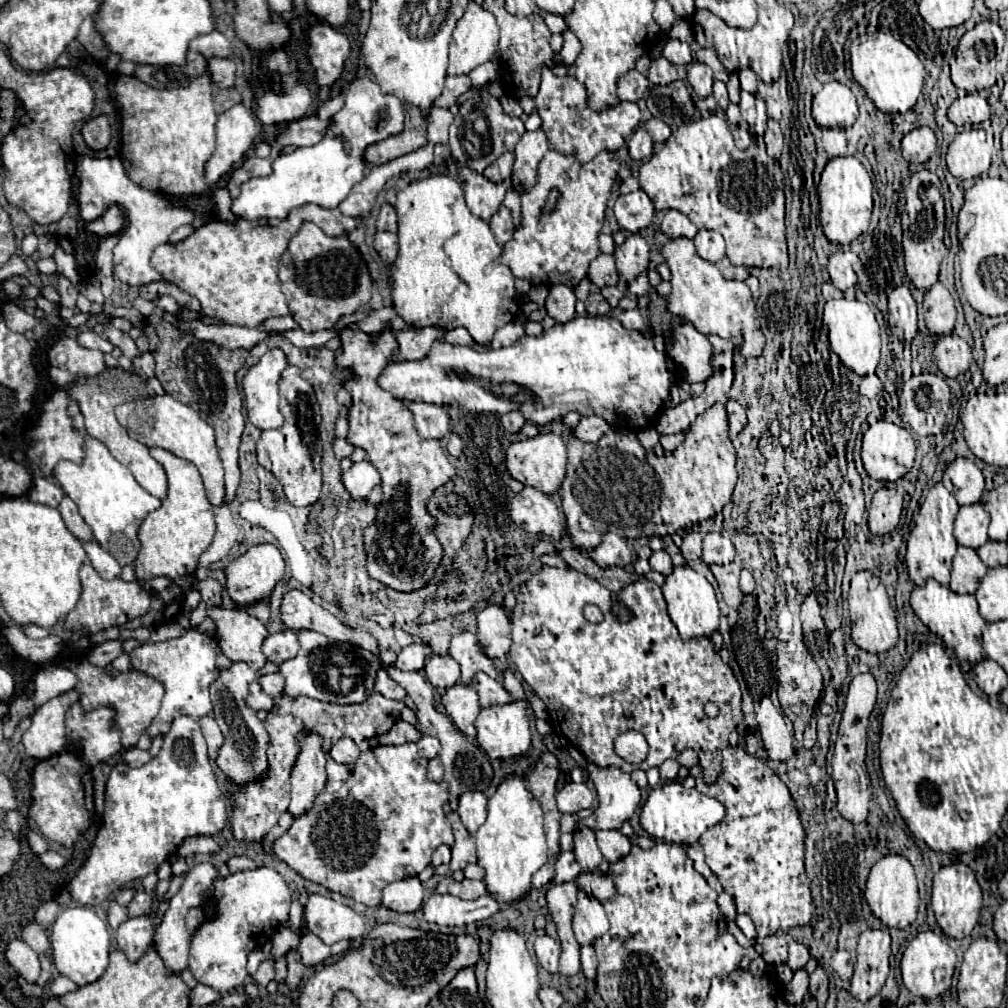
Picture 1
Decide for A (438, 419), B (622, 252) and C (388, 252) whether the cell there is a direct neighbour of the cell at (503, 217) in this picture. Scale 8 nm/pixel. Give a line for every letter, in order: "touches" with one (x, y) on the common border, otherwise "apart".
A: apart
B: apart
C: apart

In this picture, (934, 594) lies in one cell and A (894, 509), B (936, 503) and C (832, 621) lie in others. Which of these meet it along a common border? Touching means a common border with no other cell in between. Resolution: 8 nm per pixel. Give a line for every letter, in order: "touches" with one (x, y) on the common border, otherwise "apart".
A: apart
B: touches (934, 579)
C: apart

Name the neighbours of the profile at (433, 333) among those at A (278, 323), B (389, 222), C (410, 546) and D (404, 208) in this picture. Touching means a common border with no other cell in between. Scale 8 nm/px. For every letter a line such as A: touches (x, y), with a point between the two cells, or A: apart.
A: apart
B: apart
C: touches (397, 345)
D: touches (429, 325)

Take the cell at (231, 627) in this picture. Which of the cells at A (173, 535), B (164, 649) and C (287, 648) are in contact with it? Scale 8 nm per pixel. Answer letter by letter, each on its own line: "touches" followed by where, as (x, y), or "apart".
A: apart
B: touches (216, 640)
C: touches (262, 650)

